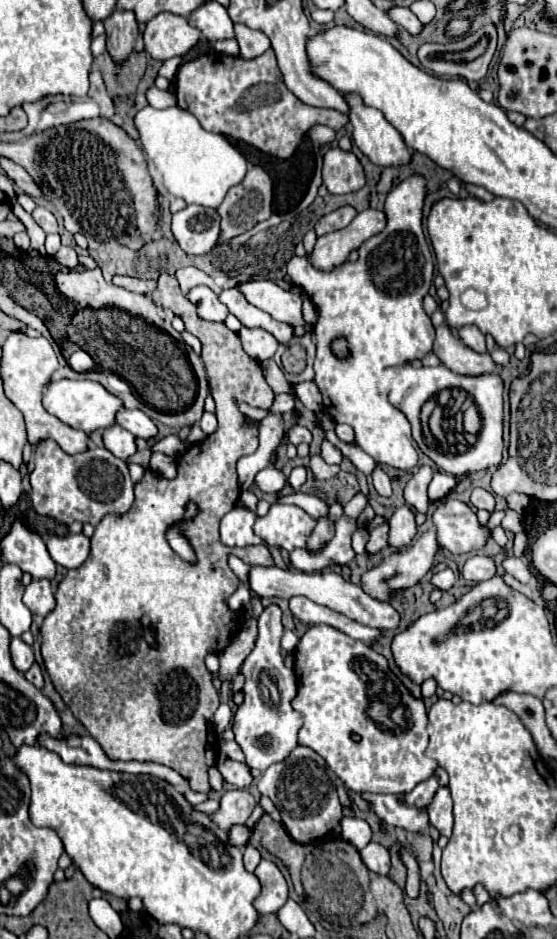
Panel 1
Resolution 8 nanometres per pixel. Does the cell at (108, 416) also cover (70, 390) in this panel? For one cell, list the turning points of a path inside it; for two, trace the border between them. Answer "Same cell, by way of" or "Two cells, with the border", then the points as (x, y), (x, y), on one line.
Same cell, by way of (87, 407)

